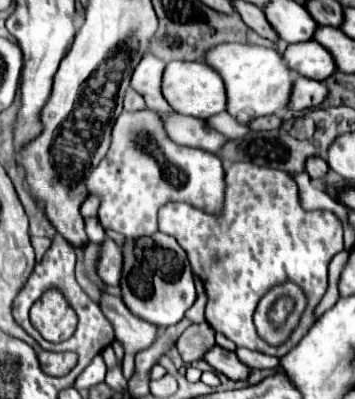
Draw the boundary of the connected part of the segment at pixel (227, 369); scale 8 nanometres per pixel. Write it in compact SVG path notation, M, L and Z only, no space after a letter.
M213 346L211 350L205 352L203 360L217 372L225 374L227 378L231 380L245 380L251 372L251 368L247 368L245 364L241 364L235 356L235 352L229 352L229 350L223 350L221 346Z

